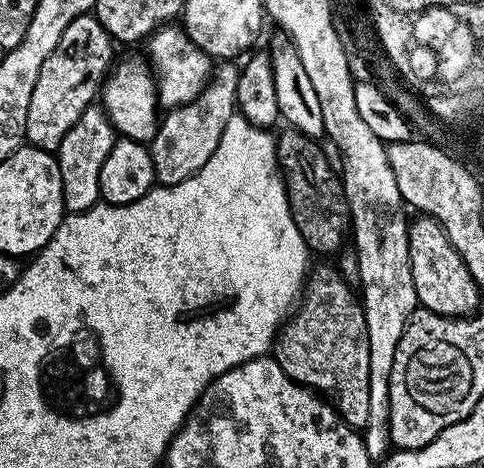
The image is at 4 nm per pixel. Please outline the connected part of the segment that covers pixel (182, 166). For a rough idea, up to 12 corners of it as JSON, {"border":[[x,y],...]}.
{"border":[[221,63],[198,98],[163,113],[157,185],[210,162],[237,111],[240,70]]}

